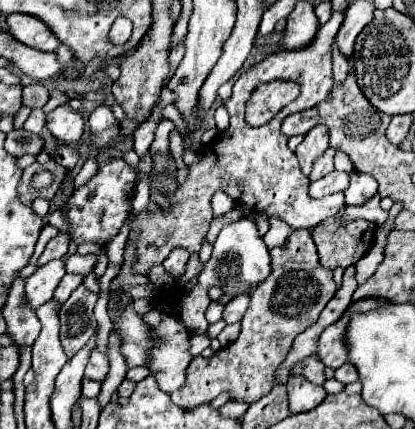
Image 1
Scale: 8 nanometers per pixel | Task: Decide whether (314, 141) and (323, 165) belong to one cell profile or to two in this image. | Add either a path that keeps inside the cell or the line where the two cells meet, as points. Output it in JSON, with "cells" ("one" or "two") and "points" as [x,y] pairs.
{"cells":"two","points":[[309,178],[309,175],[313,170],[313,165],[316,161],[316,158],[322,157],[322,154],[326,153],[327,149],[330,146]]}

